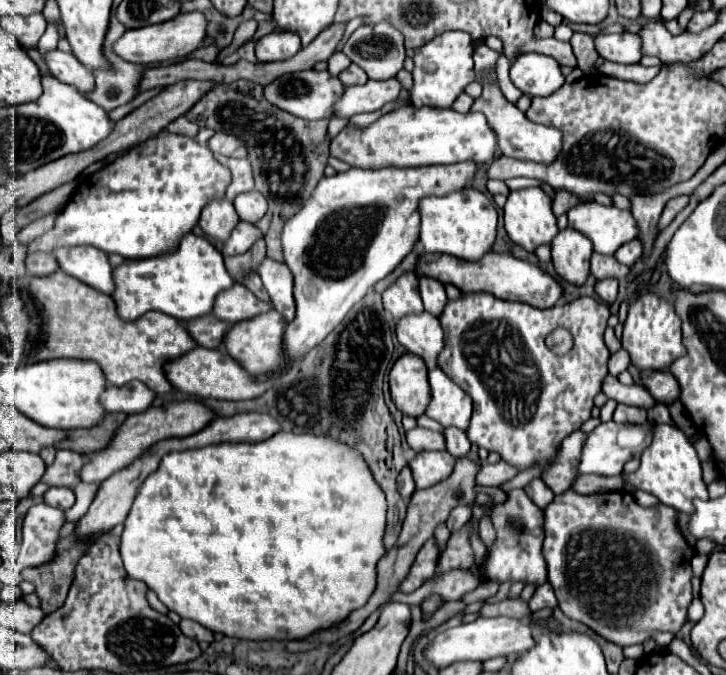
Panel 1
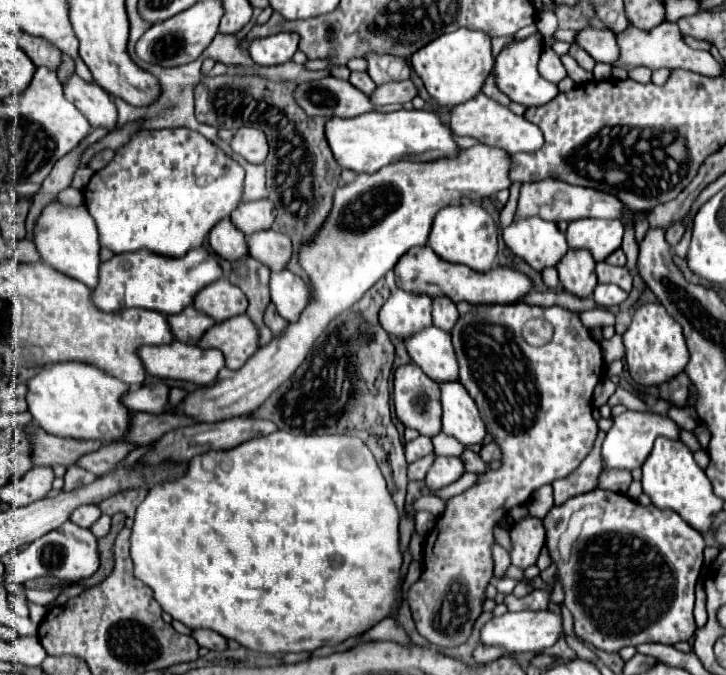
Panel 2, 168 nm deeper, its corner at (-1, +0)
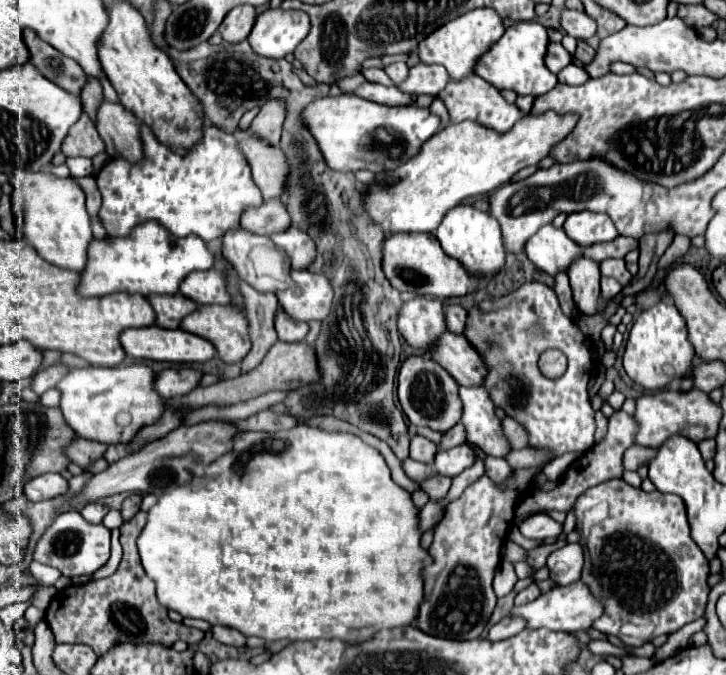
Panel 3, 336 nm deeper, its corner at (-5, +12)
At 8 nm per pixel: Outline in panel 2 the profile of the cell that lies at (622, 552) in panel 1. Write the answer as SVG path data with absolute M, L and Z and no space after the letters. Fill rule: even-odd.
M592 490L554 506L546 518L546 548L558 568L556 580L564 590L564 606L574 616L574 632L586 642L594 644L606 652L620 652L624 646L638 646L642 642L662 642L676 644L688 640L696 632L696 622L692 616L694 608L694 586L702 568L702 552L706 548L698 530L694 530L686 520L682 520L672 510L660 510L654 504L642 506L626 494ZM596 504L602 508L598 518L584 522L582 534L572 546L570 558L564 562L558 556L558 538L566 530L570 514L582 506Z

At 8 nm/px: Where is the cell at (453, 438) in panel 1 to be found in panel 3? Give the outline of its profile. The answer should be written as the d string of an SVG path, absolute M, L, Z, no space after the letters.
M486 456L486 476L490 478L490 480L494 480L496 484L500 484L500 486L504 486L512 476L514 476L514 470L508 466L508 462L506 460L502 460L502 458L492 458L492 456Z

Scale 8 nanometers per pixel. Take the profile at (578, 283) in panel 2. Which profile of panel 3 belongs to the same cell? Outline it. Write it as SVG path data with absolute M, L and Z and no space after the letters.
M580 256L580 260L574 260L574 264L568 268L568 278L576 308L586 316L598 314L598 302L600 302L598 264L594 260L588 260L586 256Z

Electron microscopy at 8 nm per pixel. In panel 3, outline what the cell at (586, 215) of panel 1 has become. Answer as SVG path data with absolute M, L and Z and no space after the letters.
M586 210L568 215L563 229L567 236L578 242L582 248L596 242L610 242L618 236L614 224L606 214Z

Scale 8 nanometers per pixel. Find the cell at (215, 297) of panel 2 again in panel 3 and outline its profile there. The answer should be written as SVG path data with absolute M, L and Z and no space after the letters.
M218 268L190 272L180 284L180 292L196 304L230 304L224 272Z

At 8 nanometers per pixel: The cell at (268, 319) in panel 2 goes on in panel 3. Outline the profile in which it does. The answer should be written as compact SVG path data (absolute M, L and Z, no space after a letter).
M286 312L278 314L276 318L276 332L278 332L278 340L284 340L284 342L300 342L306 338L310 326L302 324L302 322L296 322L292 320L290 316L286 316Z

